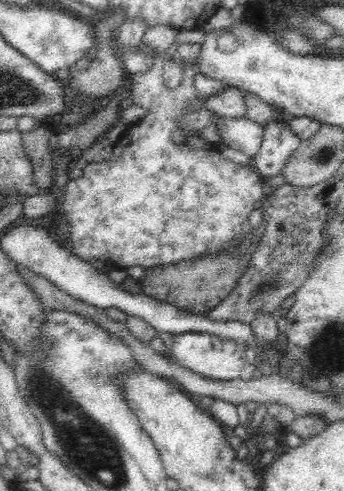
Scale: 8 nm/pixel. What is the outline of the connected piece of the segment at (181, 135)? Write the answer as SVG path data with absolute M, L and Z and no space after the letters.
M157 25L148 28L142 38L142 48L145 52L148 52L149 56L152 56L152 66L143 71L133 73L129 75L128 80L128 94L125 98L124 104L139 106L145 110L145 115L137 122L129 125L127 130L121 134L119 140L116 140L113 144L112 153L109 159L104 159L100 162L87 163L84 168L82 168L82 175L75 179L69 180L65 184L63 189L63 198L59 202L58 214L61 223L67 223L67 246L71 249L77 257L85 261L93 261L94 259L99 259L101 261L108 262L111 267L116 268L131 268L131 266L141 266L143 269L159 267L159 266L169 266L169 264L177 264L178 262L185 260L197 260L197 258L209 258L209 256L232 256L233 258L241 258L241 256L252 256L254 250L258 247L260 239L254 236L254 227L249 223L249 214L254 209L253 204L257 201L262 201L265 198L263 193L264 179L258 173L257 169L254 167L242 166L239 163L234 163L231 159L224 158L221 155L221 150L219 145L212 143L211 141L204 138L200 131L189 130L188 128L181 128L178 124L178 120L184 117L187 113L191 111L196 111L191 108L195 104L202 108L204 98L201 97L196 91L194 85L194 76L197 74L197 62L201 58L201 45L193 43L183 43L183 58L180 60L185 60L183 64L183 74L182 80L179 82L177 88L169 88L164 83L164 66L167 61L167 55L172 53L175 49L174 40L178 34L178 29L173 28L169 25Z

